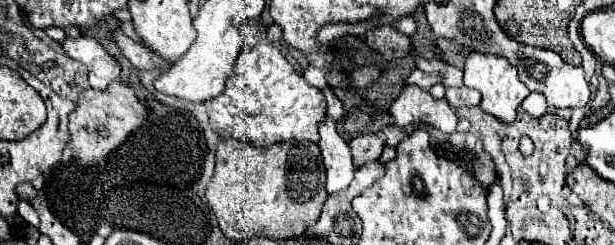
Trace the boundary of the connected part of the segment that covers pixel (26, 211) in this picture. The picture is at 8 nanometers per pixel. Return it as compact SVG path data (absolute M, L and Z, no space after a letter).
M21 201L17 211L19 211L19 215L21 215L29 225L39 227L39 215L35 215L35 209L33 209L33 205L29 205L29 201Z

